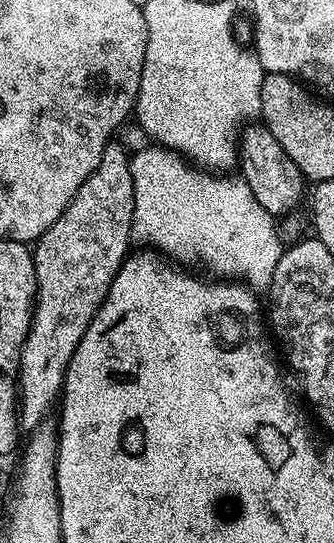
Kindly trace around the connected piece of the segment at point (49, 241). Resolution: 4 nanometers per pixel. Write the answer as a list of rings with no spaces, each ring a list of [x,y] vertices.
[[[112,140],[100,156],[100,164],[76,192],[68,208],[33,243],[32,253],[36,268],[38,292],[34,296],[34,314],[30,317],[30,331],[22,341],[22,355],[18,361],[18,425],[23,431],[33,432],[47,421],[50,409],[59,405],[62,397],[62,385],[66,379],[66,369],[84,336],[88,324],[105,302],[110,285],[122,263],[131,253],[133,232],[133,180],[130,171],[131,155],[125,148]]]

